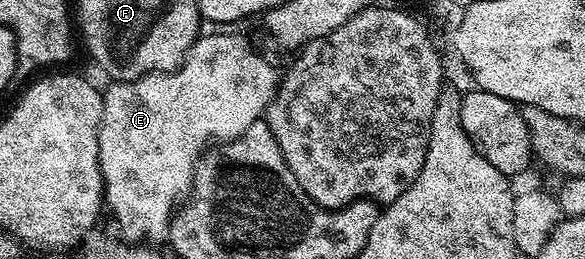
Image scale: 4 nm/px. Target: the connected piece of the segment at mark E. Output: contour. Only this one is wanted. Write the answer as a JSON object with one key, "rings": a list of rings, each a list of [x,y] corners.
{"rings":[[[214,30],[211,36],[199,35],[194,45],[188,50],[188,54],[182,60],[179,68],[170,72],[150,72],[135,80],[119,80],[111,83],[110,89],[102,92],[102,117],[98,127],[98,161],[102,171],[102,183],[104,185],[104,204],[112,215],[118,216],[117,235],[127,242],[158,242],[165,241],[170,234],[170,222],[174,219],[176,209],[189,197],[191,188],[194,187],[194,167],[207,148],[215,142],[234,140],[248,126],[259,123],[263,119],[266,107],[270,99],[278,90],[280,72],[277,72],[248,41],[242,36],[233,36],[230,30]]]}

